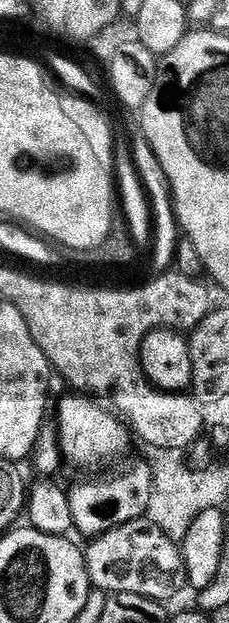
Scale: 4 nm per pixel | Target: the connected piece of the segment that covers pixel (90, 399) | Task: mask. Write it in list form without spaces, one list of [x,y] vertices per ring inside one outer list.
[[[73,395],[77,396],[63,397],[61,405],[57,408],[55,427],[60,440],[62,457],[73,456],[74,462],[79,467],[89,468],[92,464],[103,463],[105,456],[123,455],[129,448],[129,438],[131,440],[131,432],[125,421],[92,395]]]

